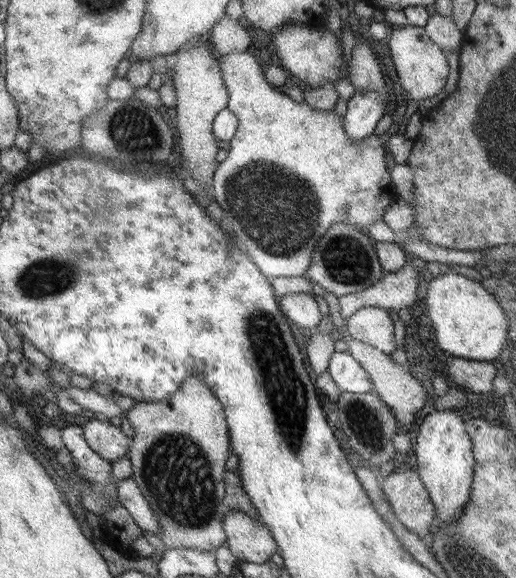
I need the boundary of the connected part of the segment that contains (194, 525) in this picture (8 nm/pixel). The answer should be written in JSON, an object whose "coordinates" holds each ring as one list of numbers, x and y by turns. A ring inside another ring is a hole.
{"coordinates":[[190,375,182,381,177,392,158,403,141,402,124,412,132,423,135,435,127,456,133,467,132,479,160,520,165,552,174,548,196,548,215,553,227,540,223,529,228,514,224,506,226,461,230,458,229,435,224,405,215,397,210,387,200,377]]}

